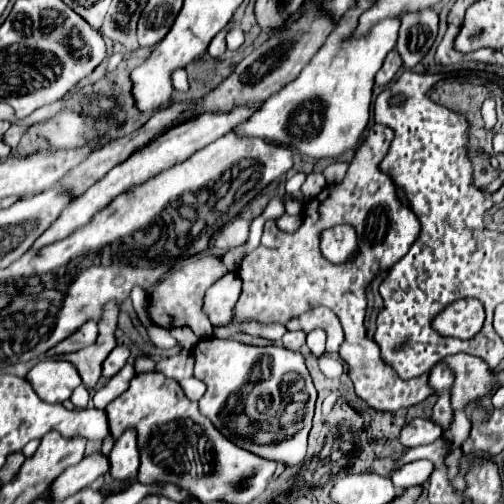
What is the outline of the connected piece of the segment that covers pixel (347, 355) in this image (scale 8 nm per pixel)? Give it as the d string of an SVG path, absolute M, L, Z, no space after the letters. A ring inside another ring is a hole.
M372 125L348 165L344 181L328 187L324 193L326 199L318 201L316 207L312 201L304 207L304 221L294 233L284 233L274 221L266 221L260 245L250 251L236 269L236 275L242 279L242 295L234 309L238 319L258 319L262 323L284 325L292 317L318 305L324 305L338 315L344 329L344 343L340 345L338 355L348 365L348 377L354 383L356 395L376 411L406 409L434 395L434 389L428 383L430 371L416 379L402 381L398 373L384 363L380 347L366 337L364 329L366 287L378 273L388 271L400 261L420 233L416 215L398 201L392 179L378 169L382 157L388 153L390 141L392 131L388 127ZM340 223L348 223L356 229L358 251L350 261L334 265L324 259L318 245L320 233Z

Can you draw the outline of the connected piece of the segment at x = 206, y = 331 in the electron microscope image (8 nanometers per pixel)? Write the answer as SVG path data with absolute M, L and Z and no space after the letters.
M202 255L180 269L174 269L170 275L166 275L162 281L158 281L150 291L150 321L162 329L174 329L174 327L190 327L198 339L212 337L212 325L208 321L208 315L202 311L204 293L210 285L214 285L224 273L230 269L222 263L216 255Z

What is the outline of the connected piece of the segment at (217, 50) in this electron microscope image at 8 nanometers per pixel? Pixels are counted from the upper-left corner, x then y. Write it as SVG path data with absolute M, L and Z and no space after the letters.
M228 25L224 31L220 31L220 33L212 39L212 43L210 43L210 47L208 47L208 55L210 55L210 57L216 59L216 57L220 57L220 55L226 51L226 41L224 41L224 37L226 37L226 33L230 31L230 27L232 27L232 25Z

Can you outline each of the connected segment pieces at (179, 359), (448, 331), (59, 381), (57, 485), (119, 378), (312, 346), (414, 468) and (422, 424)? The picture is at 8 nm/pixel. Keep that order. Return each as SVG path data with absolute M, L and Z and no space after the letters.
M182 349L174 357L168 357L168 359L162 359L156 363L156 371L164 373L166 377L170 377L174 381L192 377L192 369L194 369L194 357L192 357L192 351L186 351L186 349Z
M458 299L434 317L432 327L444 337L470 339L482 329L484 317L484 305L478 299Z
M40 361L30 369L30 385L46 403L62 403L82 383L78 369L68 361Z
M102 451L86 455L84 461L80 461L80 465L68 467L50 487L50 497L60 503L62 499L70 497L72 493L88 487L92 481L96 481L98 477L106 475L110 469L110 461L108 455L104 455Z
M126 363L108 383L104 383L104 385L94 393L94 397L92 397L94 407L106 409L106 405L108 405L110 401L114 401L116 397L120 397L120 395L128 389L132 377L134 377L134 367L132 367L130 363Z
M312 329L306 335L306 345L316 357L324 355L324 343L326 343L326 331L324 329Z
M414 461L404 465L402 469L392 473L392 483L396 489L408 489L412 485L424 485L431 474L429 471L428 461Z
M412 419L402 431L400 431L400 443L410 449L418 445L434 443L442 437L442 429L434 425L430 419Z

